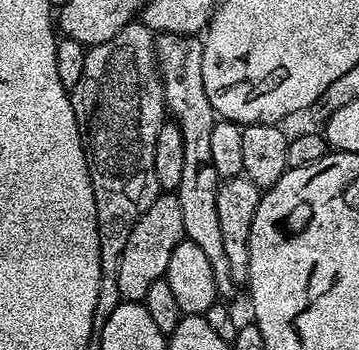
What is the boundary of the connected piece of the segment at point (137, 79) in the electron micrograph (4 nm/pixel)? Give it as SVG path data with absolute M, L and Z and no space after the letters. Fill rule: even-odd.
M135 19L112 35L108 43L89 46L84 75L80 75L80 83L69 94L96 199L102 278L94 324L101 327L120 303L118 268L124 243L128 243L136 219L152 207L160 192L156 179L156 135L160 135L168 110L162 95L162 78L158 76L155 30Z

